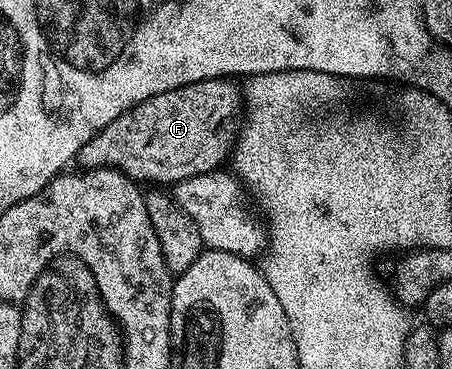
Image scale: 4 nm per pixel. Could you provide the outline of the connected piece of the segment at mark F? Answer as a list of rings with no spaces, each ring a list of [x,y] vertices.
[[[213,77],[164,91],[164,95],[152,95],[152,99],[144,99],[144,103],[124,111],[120,119],[112,119],[108,127],[92,135],[92,139],[80,147],[77,164],[80,163],[82,169],[118,169],[135,183],[154,181],[150,183],[158,187],[173,187],[184,179],[221,170],[225,166],[222,164],[225,161],[227,164],[233,154],[244,124],[244,93],[234,84],[233,80]]]

